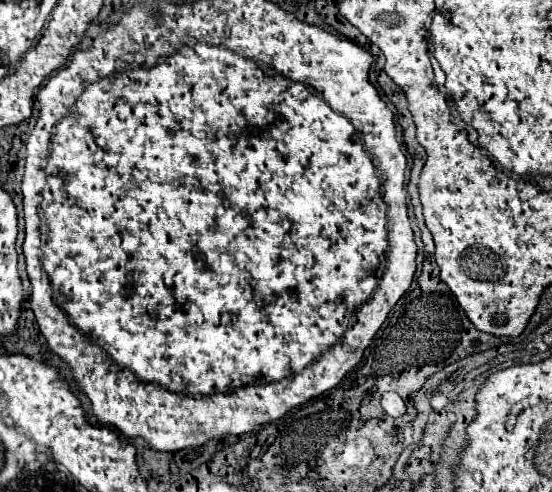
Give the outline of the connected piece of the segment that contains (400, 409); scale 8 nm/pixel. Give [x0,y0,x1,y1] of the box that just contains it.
[381,392,405,418]

